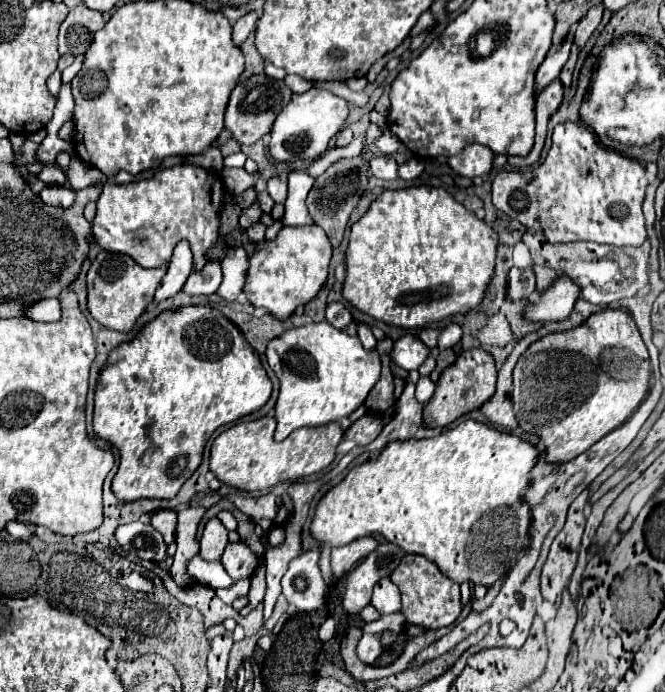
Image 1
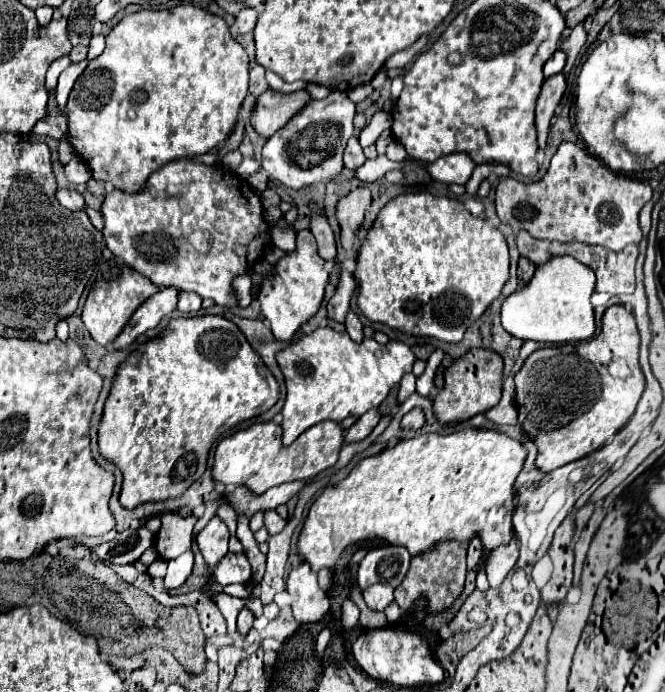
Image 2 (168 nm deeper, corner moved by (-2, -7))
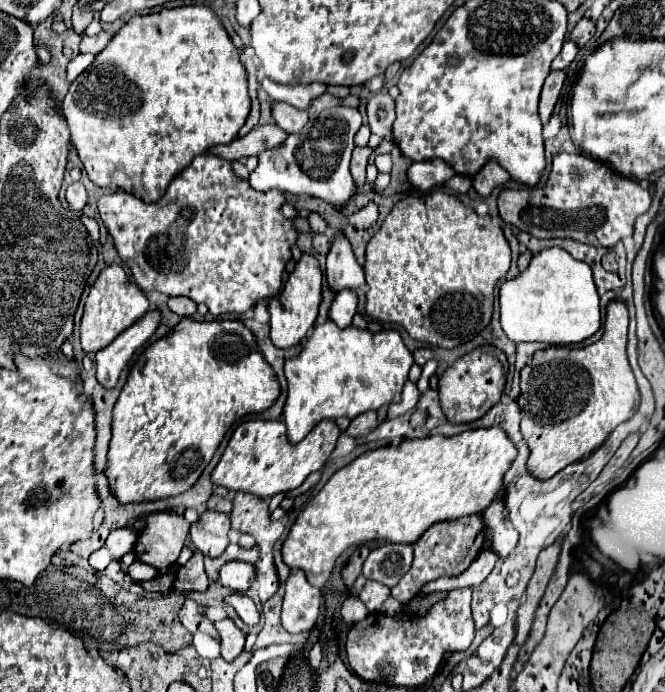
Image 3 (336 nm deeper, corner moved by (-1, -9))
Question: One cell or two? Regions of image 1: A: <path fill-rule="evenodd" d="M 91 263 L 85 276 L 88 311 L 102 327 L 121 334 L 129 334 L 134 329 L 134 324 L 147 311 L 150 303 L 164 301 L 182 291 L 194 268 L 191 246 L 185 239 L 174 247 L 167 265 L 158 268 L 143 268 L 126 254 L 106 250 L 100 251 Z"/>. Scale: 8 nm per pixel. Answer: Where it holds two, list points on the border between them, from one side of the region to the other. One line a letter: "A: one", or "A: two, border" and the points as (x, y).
A: two, border (167, 265), (165, 273), (155, 290), (153, 301)

